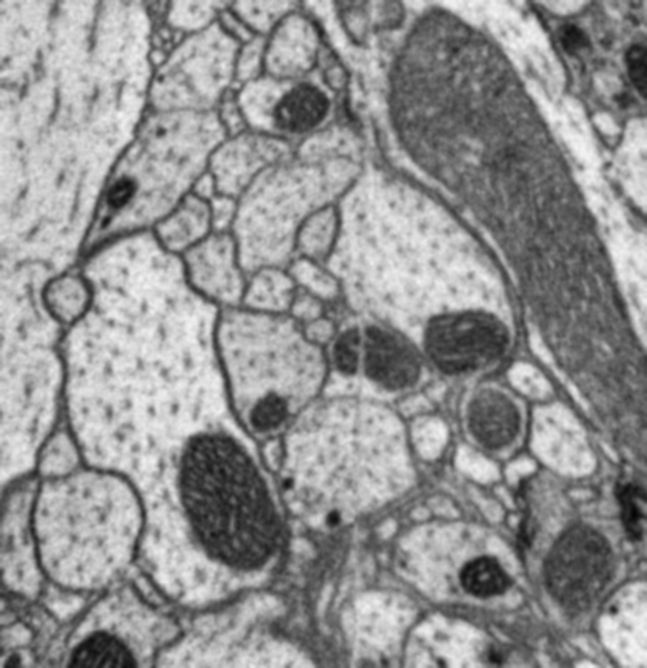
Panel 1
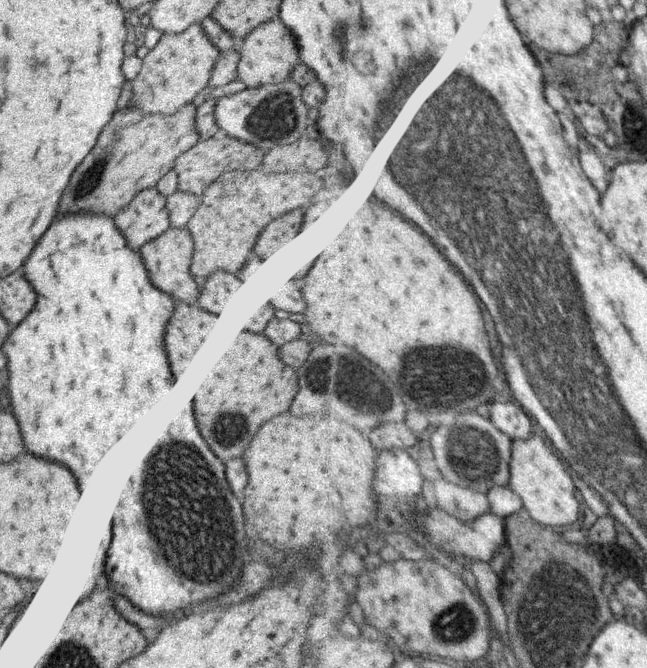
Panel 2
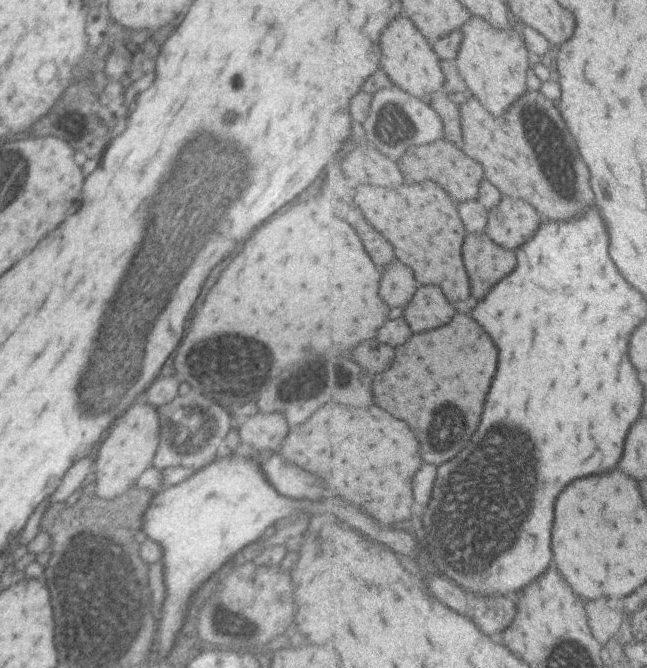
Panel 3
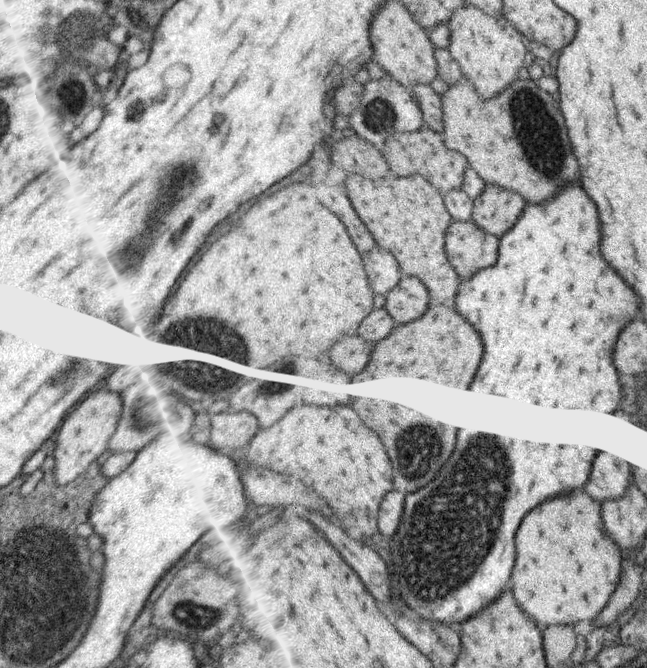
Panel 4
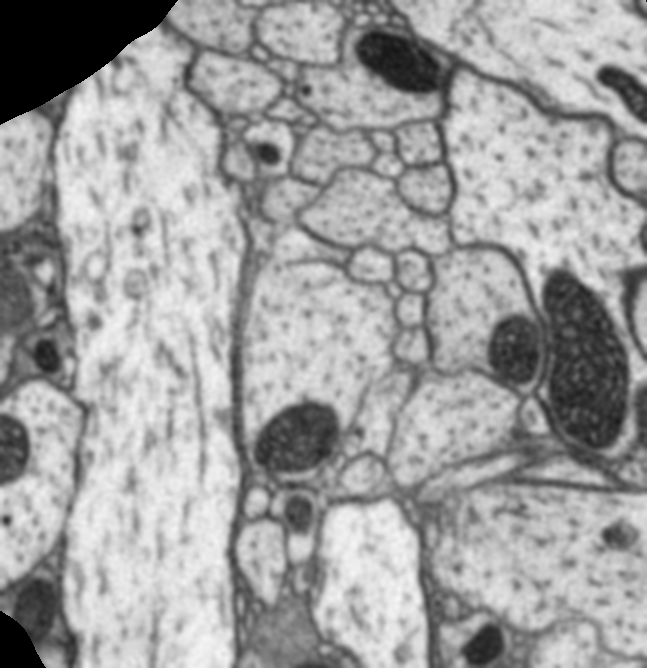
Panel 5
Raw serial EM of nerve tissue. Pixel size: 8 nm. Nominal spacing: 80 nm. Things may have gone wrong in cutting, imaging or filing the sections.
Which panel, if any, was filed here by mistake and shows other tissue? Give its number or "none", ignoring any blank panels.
none

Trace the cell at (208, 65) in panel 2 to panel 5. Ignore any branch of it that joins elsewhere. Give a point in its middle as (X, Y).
(305, 31)

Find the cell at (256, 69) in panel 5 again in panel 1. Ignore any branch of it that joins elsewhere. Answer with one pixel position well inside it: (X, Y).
(291, 50)

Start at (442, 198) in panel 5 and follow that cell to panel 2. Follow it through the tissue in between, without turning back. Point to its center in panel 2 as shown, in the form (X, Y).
(168, 258)

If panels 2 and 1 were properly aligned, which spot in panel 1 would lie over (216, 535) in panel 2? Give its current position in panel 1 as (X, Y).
(247, 513)

